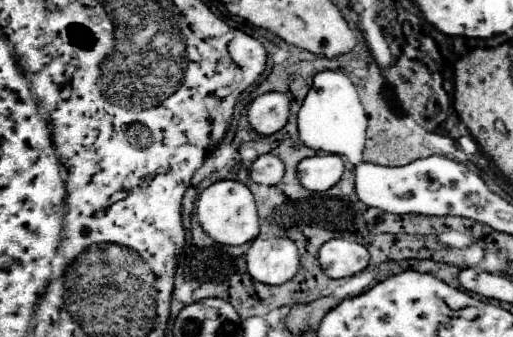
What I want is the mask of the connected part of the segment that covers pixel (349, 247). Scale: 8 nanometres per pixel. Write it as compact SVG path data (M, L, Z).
M337 238L321 246L319 262L329 278L347 278L367 268L369 252L357 242Z

